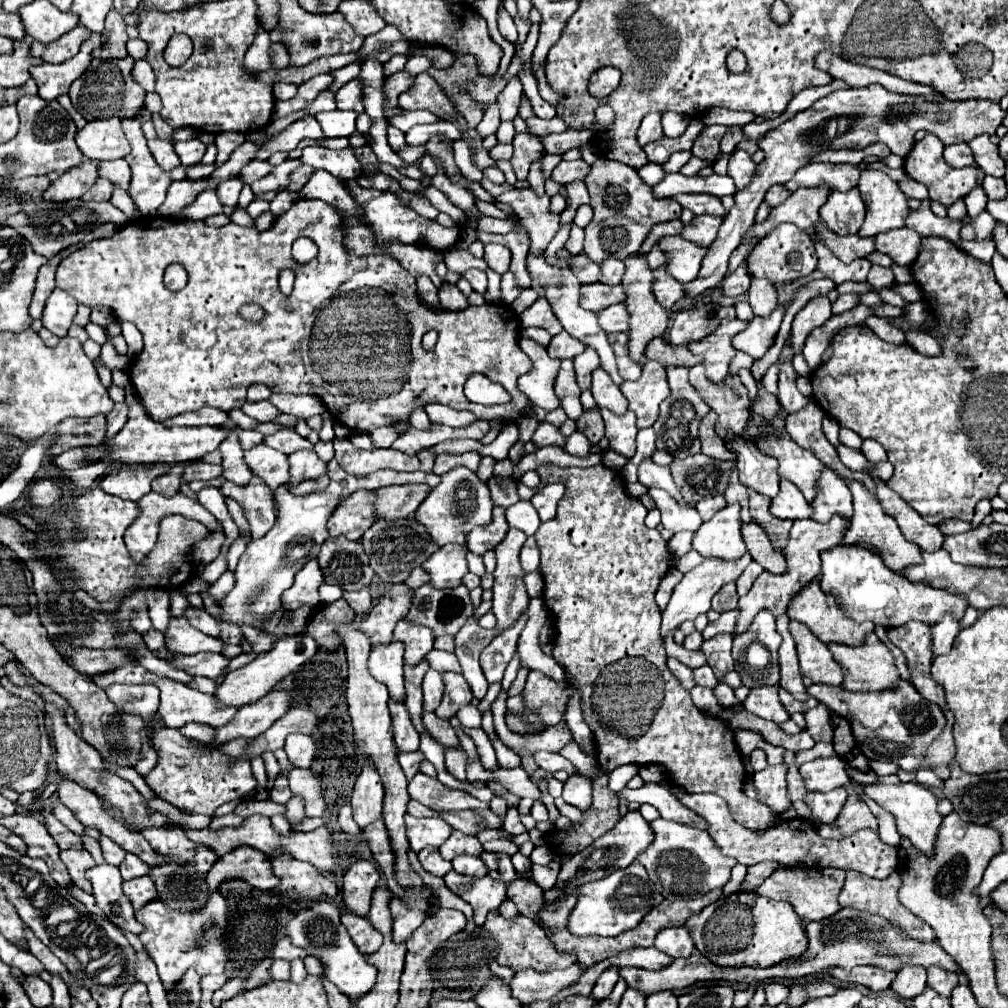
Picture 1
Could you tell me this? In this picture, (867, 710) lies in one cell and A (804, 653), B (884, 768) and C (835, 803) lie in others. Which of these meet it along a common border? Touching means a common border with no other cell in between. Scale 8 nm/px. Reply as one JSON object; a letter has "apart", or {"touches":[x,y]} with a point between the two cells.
{"A":{"touches":[819,683]},"B":{"touches":[884,761]},"C":"apart"}

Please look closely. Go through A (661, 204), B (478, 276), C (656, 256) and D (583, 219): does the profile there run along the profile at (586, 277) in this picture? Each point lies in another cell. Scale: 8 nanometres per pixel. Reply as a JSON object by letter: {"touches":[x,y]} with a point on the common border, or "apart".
{"A":{"touches":[590,259]},"B":"apart","C":"apart","D":"apart"}

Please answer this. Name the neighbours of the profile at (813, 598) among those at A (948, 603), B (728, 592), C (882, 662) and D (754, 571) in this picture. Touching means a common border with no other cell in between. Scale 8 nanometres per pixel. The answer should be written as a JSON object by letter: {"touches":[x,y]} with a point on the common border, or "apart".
{"A":{"touches":[840,607]},"B":"apart","C":{"touches":[851,645]},"D":"apart"}

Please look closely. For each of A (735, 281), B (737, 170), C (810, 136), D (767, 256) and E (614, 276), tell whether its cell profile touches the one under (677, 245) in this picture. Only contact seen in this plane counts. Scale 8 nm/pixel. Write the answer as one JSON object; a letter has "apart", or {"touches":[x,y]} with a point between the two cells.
{"A":"apart","B":"apart","C":{"touches":[699,268]},"D":"apart","E":"apart"}

